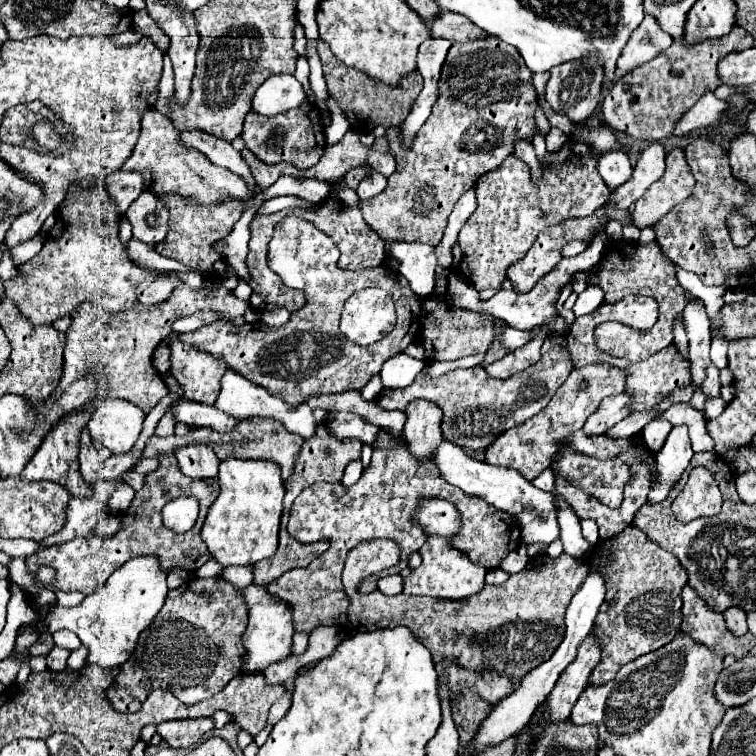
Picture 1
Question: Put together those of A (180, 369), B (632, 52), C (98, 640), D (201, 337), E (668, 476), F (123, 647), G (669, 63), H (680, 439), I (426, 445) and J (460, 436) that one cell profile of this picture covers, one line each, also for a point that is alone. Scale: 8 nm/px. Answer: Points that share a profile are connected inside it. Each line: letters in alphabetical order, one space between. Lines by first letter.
A
B
C F
D
E H
G
I
J

